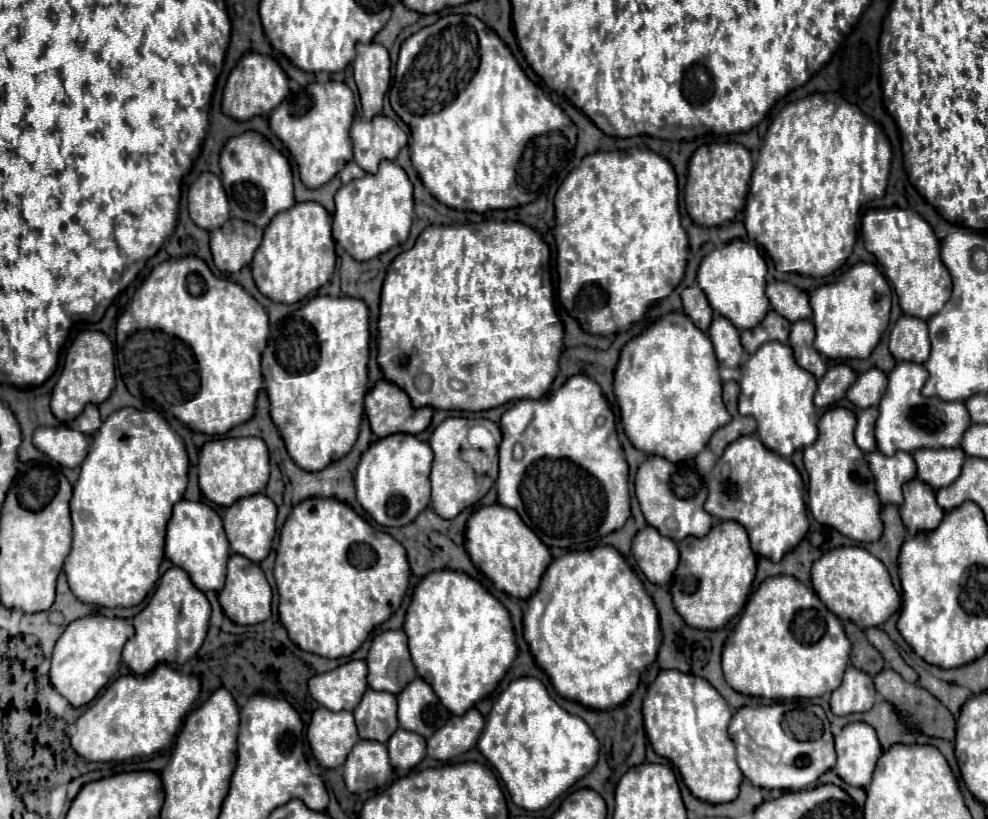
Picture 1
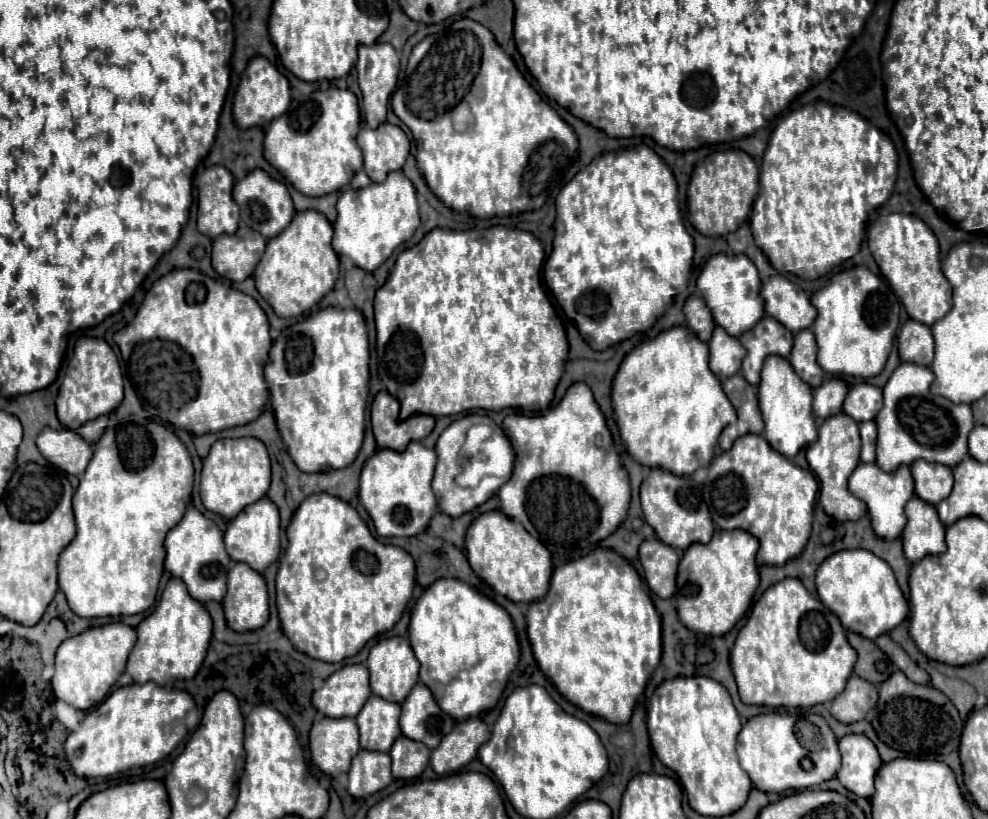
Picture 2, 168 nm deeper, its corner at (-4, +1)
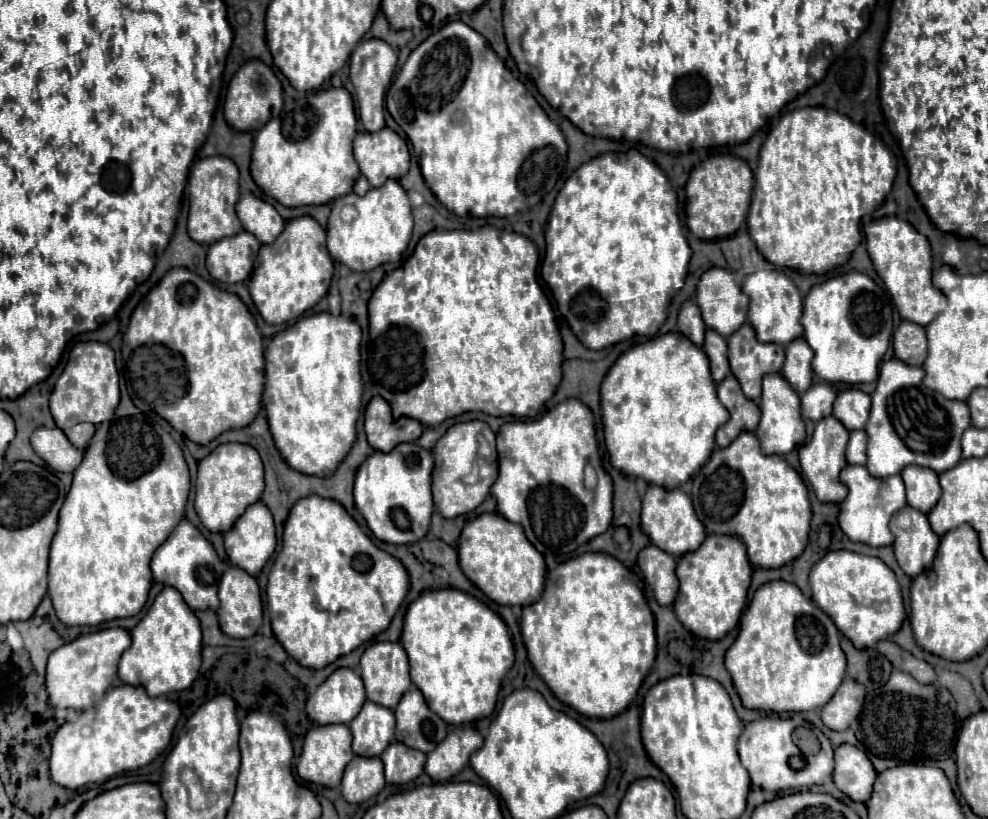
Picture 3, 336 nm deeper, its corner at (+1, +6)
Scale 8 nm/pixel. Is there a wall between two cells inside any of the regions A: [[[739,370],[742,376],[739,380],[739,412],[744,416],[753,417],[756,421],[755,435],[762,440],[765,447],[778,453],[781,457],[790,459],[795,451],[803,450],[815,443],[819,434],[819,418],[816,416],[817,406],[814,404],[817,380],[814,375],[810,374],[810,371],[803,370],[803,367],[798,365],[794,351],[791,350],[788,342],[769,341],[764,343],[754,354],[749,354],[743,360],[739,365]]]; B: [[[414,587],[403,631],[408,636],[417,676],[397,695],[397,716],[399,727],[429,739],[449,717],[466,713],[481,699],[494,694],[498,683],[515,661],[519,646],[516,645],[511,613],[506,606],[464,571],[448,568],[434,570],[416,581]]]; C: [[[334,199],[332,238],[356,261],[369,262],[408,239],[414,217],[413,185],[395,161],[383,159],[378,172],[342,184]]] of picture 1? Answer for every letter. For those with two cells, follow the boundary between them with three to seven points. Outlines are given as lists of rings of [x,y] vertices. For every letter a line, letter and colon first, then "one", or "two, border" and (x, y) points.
A: one
B: two, border (417, 676), (419, 675), (431, 687), (437, 699), (452, 714)
C: one

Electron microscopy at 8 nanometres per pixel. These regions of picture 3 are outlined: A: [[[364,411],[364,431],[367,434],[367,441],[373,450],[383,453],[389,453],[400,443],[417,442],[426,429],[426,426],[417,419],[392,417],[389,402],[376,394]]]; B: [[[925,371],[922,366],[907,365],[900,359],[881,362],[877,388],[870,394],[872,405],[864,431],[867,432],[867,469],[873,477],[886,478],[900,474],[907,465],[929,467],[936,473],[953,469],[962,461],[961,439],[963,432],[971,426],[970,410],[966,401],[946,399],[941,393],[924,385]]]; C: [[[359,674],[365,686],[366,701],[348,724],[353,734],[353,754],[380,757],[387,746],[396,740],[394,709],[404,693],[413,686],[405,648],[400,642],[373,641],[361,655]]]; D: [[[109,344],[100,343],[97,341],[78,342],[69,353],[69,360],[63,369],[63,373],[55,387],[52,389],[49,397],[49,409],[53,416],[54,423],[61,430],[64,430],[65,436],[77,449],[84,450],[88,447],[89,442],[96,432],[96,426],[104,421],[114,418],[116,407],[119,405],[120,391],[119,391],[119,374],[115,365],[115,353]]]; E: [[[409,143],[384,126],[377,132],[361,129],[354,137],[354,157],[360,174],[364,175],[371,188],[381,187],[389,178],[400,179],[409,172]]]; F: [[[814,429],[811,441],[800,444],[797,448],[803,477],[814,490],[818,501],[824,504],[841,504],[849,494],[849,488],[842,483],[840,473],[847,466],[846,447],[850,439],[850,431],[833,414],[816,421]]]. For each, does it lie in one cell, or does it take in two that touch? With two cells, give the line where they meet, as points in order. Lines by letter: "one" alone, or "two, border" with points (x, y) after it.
A: one
B: one
C: two, border (366, 700), (376, 701), (393, 710)
D: two, border (95, 426), (91, 422), (84, 421), (77, 422), (64, 430)
E: one
F: one

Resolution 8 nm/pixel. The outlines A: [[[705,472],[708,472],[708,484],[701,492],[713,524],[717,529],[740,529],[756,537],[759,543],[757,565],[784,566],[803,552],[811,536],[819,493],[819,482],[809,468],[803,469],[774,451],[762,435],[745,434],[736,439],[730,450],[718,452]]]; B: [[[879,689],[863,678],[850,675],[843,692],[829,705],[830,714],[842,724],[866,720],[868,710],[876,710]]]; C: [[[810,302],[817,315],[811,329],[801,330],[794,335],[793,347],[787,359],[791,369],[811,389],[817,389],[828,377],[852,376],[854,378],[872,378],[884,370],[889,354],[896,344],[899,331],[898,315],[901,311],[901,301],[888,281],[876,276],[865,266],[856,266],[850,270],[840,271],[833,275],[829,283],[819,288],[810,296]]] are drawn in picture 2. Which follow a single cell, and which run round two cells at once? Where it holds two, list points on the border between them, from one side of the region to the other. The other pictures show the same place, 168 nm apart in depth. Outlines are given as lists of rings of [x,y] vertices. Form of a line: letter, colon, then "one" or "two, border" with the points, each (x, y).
A: one
B: one
C: two, border (811, 329), (810, 331), (817, 346), (816, 361), (826, 376)

